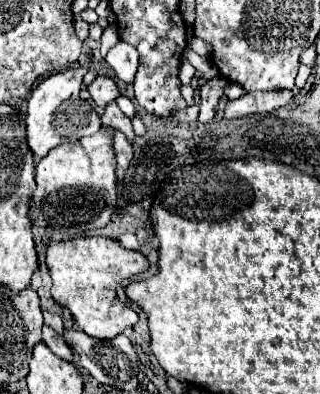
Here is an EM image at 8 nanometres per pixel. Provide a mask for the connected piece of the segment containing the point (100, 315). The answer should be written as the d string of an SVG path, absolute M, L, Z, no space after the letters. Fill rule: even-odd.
M75 238L67 242L53 242L47 248L47 266L53 278L53 300L69 308L85 334L111 340L125 328L137 324L137 312L117 298L117 288L125 280L149 268L149 260L141 252L127 250L111 238Z

